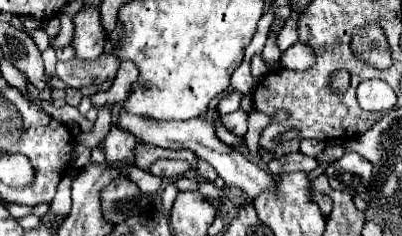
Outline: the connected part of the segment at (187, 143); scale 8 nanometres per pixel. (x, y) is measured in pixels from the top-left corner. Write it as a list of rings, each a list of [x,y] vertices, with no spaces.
[[[119,109],[119,121],[115,121],[115,125],[121,131],[129,131],[131,135],[139,139],[139,143],[151,143],[151,145],[165,147],[171,151],[183,151],[183,149],[193,151],[195,157],[207,161],[219,173],[219,177],[223,177],[227,185],[239,187],[249,197],[257,197],[259,193],[267,189],[275,189],[273,177],[267,171],[263,171],[259,165],[247,161],[239,151],[219,141],[215,137],[215,129],[211,123],[213,121],[209,117],[199,117],[199,119],[189,119],[189,121],[157,121],[157,119],[143,117],[143,115],[131,115],[129,111],[123,111],[123,109]]]

